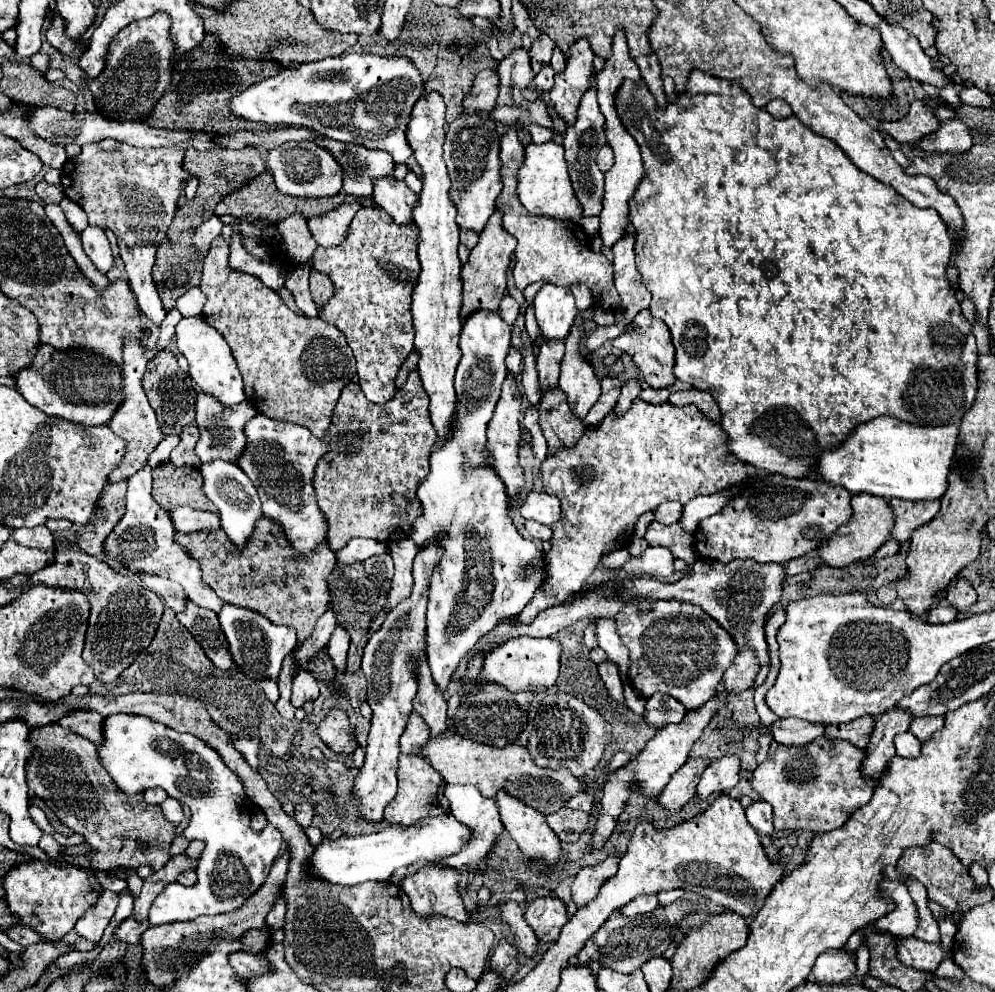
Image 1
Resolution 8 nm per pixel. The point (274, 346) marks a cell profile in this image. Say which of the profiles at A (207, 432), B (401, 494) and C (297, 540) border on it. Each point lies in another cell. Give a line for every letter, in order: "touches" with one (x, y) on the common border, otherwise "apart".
A: touches (250, 403)
B: touches (334, 407)
C: touches (293, 423)

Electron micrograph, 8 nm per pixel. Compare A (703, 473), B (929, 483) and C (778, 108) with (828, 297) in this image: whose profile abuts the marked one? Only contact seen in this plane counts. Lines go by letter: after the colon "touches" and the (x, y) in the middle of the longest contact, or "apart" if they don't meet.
A: touches (730, 449)
B: touches (875, 418)
C: touches (774, 116)

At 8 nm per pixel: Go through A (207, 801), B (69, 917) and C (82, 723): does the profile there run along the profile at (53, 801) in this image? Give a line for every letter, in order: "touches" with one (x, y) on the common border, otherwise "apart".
A: touches (112, 777)
B: touches (84, 867)
C: touches (78, 733)

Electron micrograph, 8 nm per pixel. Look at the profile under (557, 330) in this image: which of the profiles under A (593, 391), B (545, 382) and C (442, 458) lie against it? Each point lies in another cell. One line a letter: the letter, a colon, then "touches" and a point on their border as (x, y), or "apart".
A: touches (571, 327)
B: touches (554, 339)
C: apart

